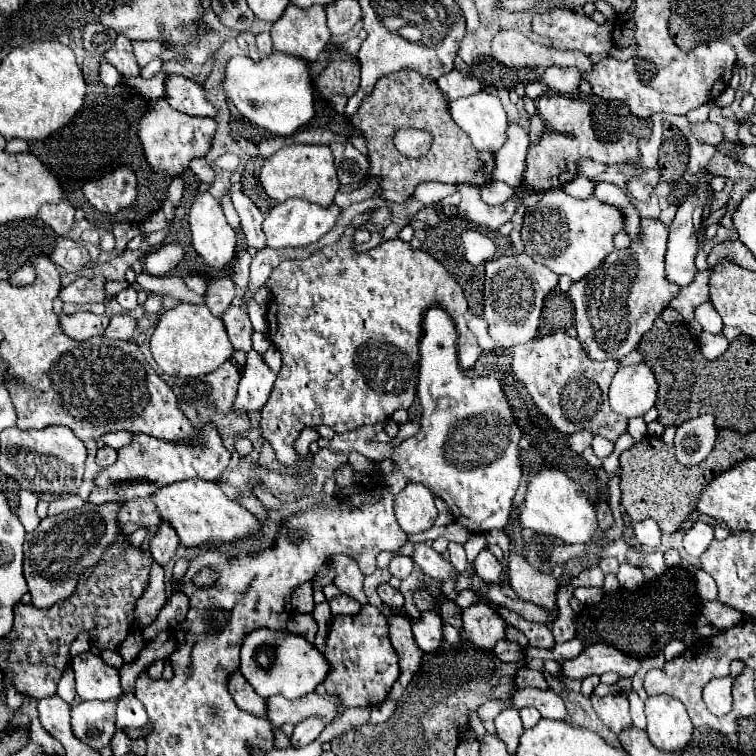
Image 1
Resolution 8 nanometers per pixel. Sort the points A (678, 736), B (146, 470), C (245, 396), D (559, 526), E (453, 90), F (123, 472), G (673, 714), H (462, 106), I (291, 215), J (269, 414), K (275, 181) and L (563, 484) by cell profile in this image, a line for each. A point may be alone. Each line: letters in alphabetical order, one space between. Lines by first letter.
A G
B F
C
D L
E
H
I
J
K

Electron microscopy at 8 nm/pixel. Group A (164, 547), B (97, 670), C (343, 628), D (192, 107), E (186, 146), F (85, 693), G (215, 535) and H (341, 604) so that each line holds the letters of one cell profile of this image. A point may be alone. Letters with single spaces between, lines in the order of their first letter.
A
B F
C
D
E
G
H

